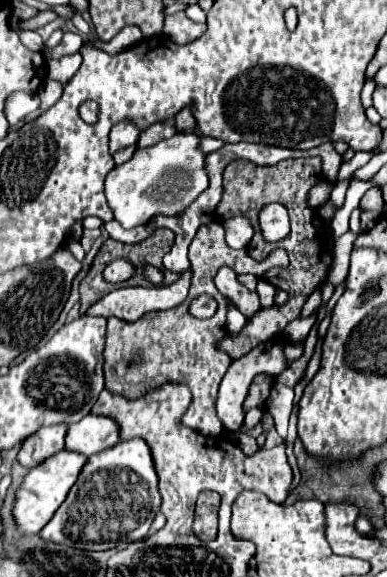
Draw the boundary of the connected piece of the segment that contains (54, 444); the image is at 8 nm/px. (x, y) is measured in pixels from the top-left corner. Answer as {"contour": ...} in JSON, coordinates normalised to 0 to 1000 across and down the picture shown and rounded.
{"contour":[[[171,735],[98,742],[83,756],[72,756],[72,763],[62,763],[57,780],[47,787],[47,801],[67,811],[88,811],[124,790],[165,780],[165,756]]]}

